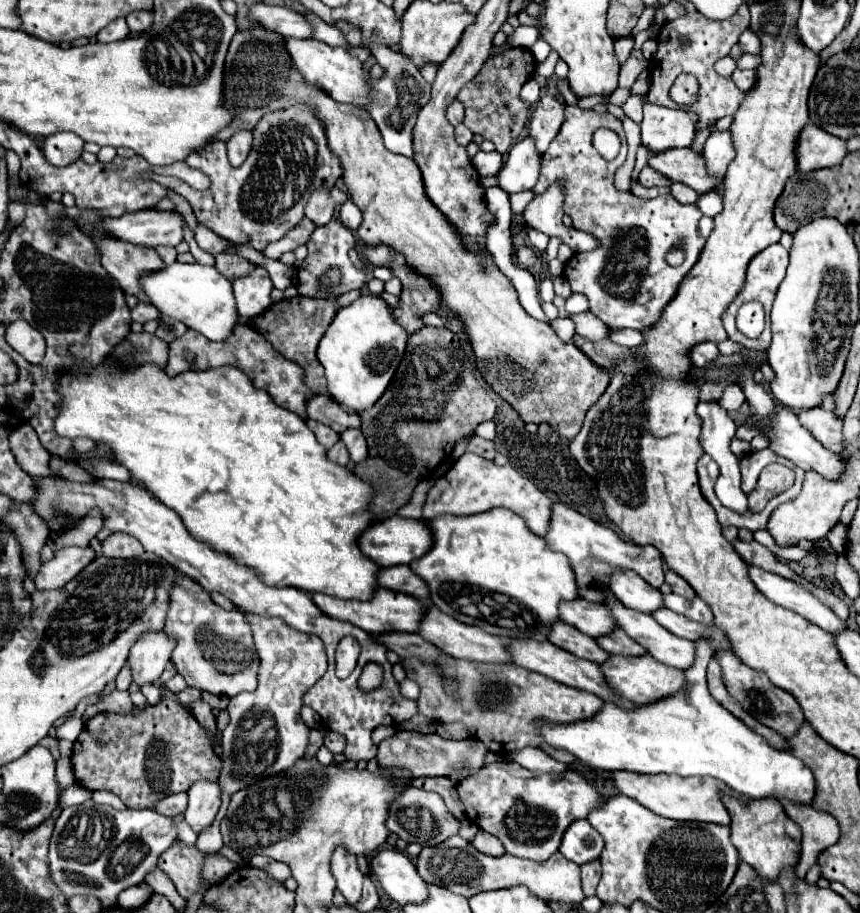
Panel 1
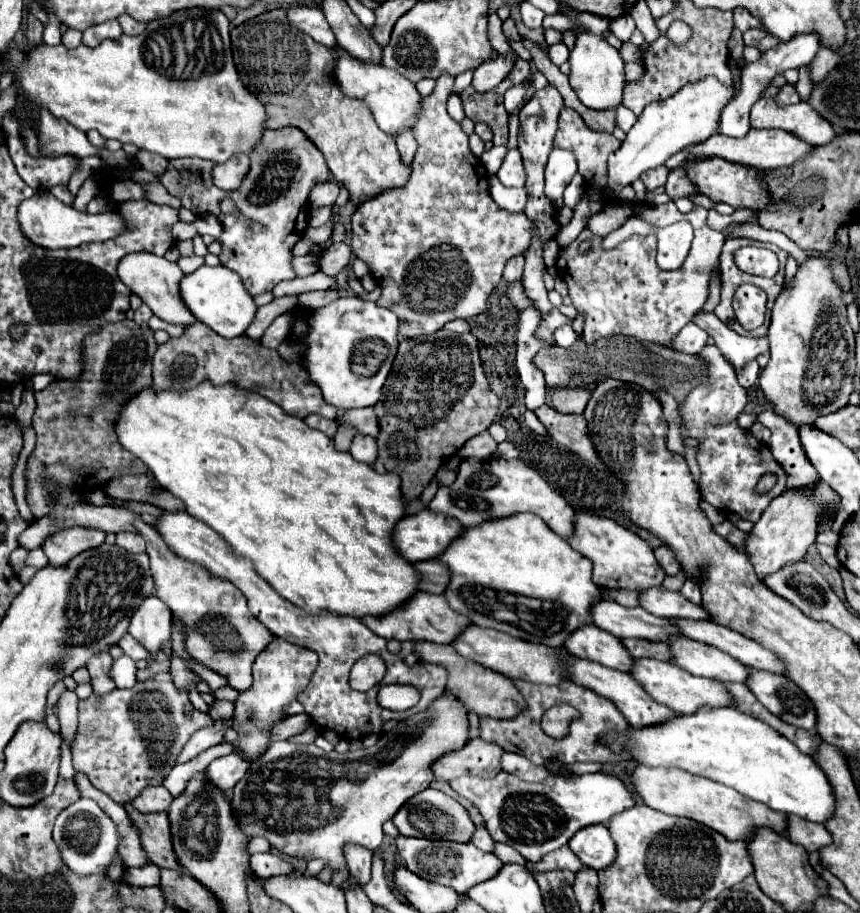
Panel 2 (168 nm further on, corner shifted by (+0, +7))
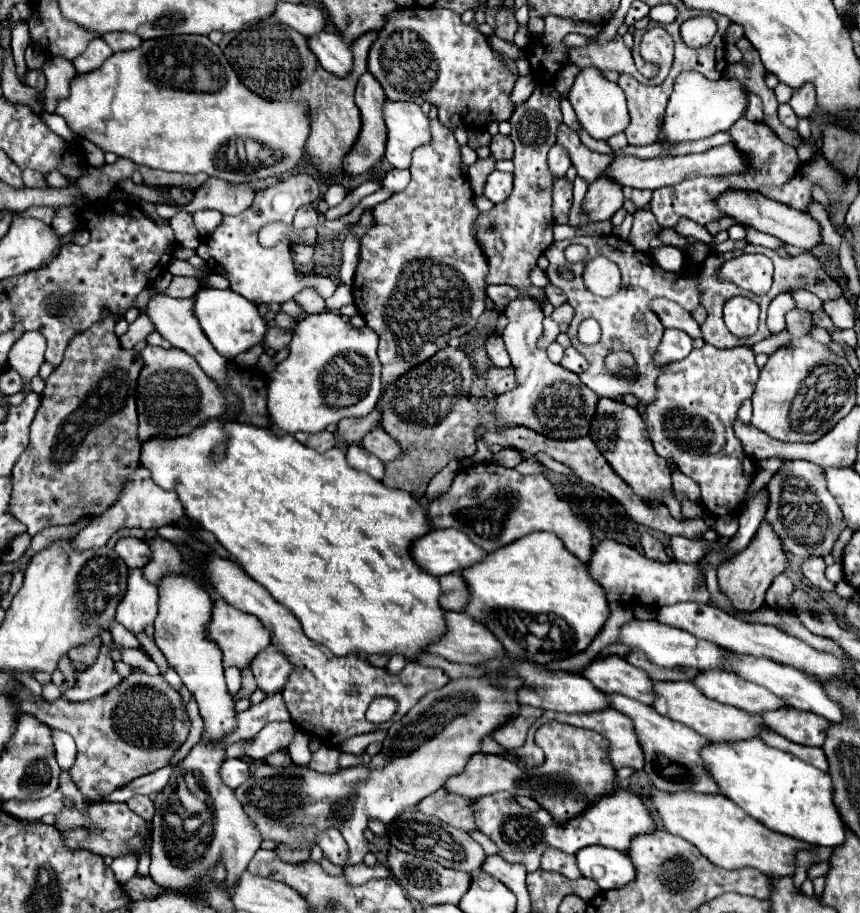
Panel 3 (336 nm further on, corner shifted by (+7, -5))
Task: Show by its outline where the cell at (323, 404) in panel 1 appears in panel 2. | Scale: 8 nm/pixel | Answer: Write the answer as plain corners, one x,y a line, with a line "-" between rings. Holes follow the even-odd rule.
357,408
357,410
347,410
343,416
337,418
337,424
349,424
353,426
357,432
361,434
369,434
369,436
377,436
379,432
379,424
377,424
377,416
373,412
373,408

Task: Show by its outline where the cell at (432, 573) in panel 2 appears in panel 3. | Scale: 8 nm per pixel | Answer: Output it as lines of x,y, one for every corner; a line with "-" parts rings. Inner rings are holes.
458,572
440,576
440,584
442,584
442,592
444,592
440,598
442,608
464,612
466,604
470,602
470,590
468,590
468,584
462,580
462,576

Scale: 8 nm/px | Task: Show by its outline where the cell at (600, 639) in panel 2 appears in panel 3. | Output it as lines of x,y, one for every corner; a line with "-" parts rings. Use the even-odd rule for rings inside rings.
618,656
594,660
584,676
604,694
622,694
646,706
654,704
654,680

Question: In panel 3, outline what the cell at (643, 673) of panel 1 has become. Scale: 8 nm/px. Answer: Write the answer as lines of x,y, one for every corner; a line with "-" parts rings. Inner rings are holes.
654,682
656,700
654,710
658,710
662,716
668,716
670,720
682,722
688,728
696,730
710,742
730,742
730,740
748,740
754,736
760,736
762,730
770,730
760,714
748,714
740,708
720,704
716,700
706,698
692,682

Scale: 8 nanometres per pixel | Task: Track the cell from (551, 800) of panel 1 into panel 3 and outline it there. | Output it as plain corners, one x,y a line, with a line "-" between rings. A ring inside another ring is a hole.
626,790
602,796
584,814
568,820
566,824
556,824
546,810
530,812
522,808
514,800
514,796
508,792
498,792
498,794
478,798
474,802
474,810
476,810
478,830
498,844
500,856
512,864
516,862
524,864
528,872
534,872
540,868
540,858
546,852
546,848
558,848
568,854
576,854
580,848
598,844
598,846
620,850
620,852
628,852
630,840
634,836
642,836
646,832
658,830
658,824
652,818
646,804
636,794

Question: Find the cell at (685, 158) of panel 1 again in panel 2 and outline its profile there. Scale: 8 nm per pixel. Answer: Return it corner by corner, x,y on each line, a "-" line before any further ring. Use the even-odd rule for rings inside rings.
709,158
701,164
685,164
685,174
697,184
699,192
709,196
713,202
725,202
733,208
751,208
751,210
763,210
769,204
769,192
767,186
757,178
755,170
749,166
733,164
721,158

